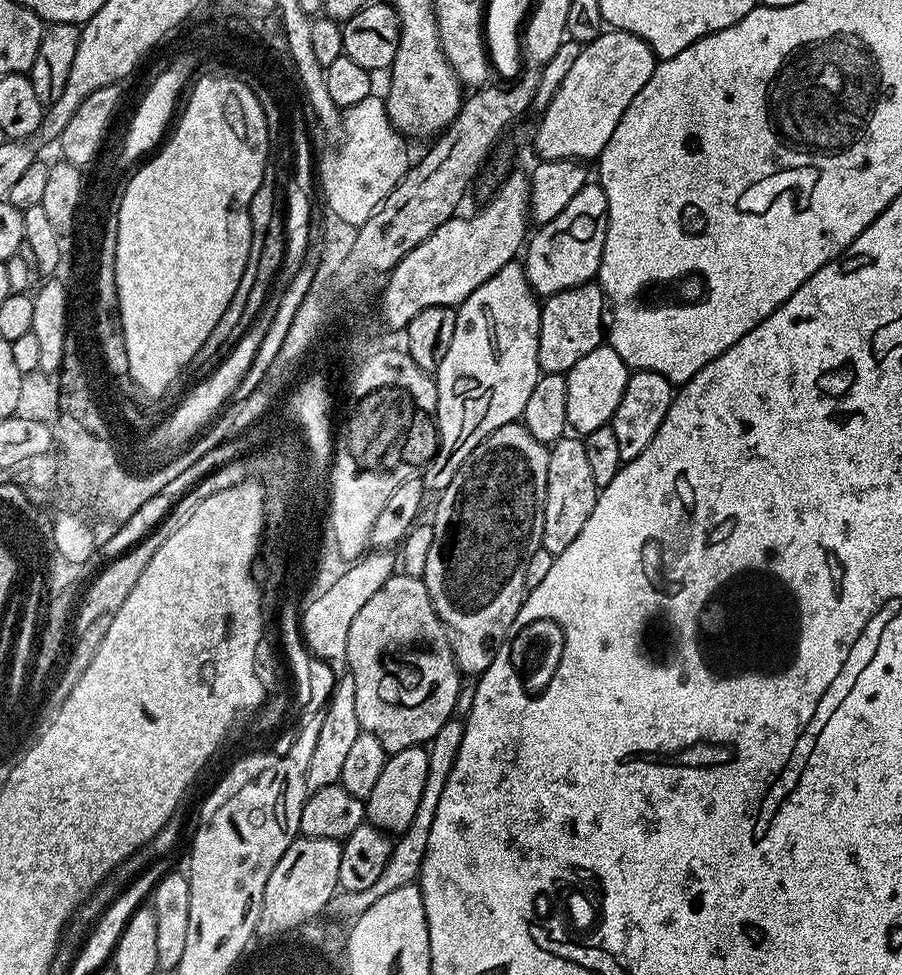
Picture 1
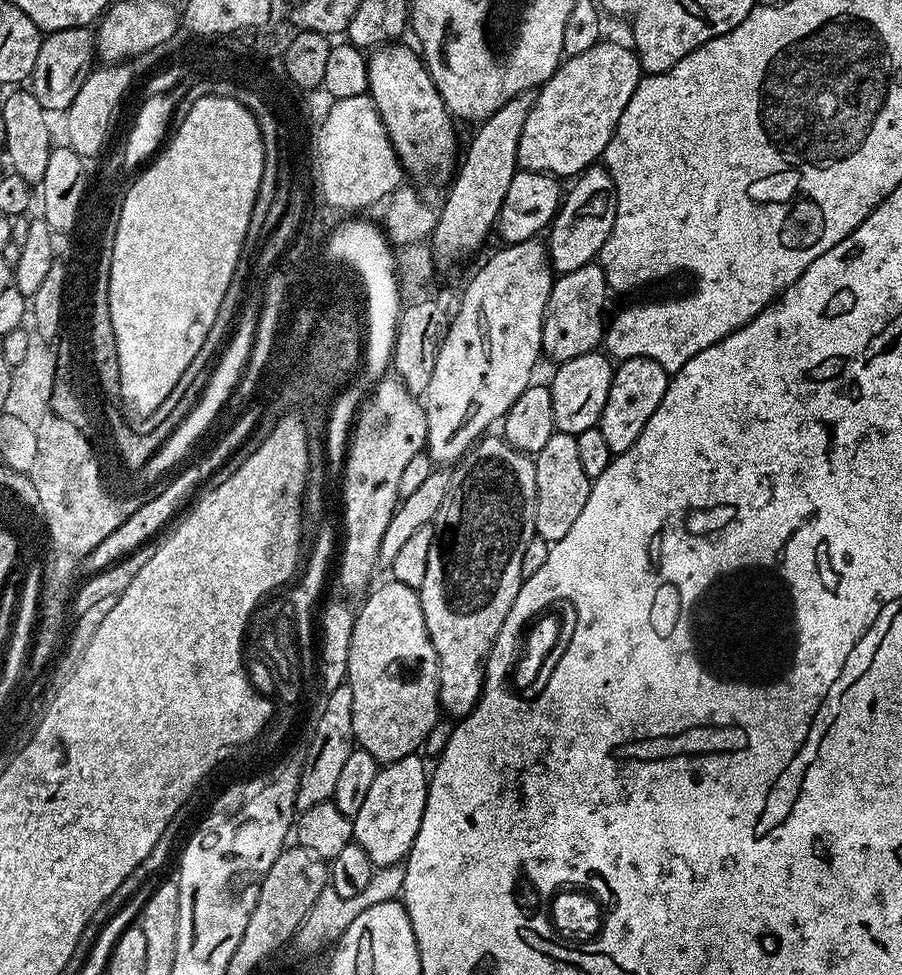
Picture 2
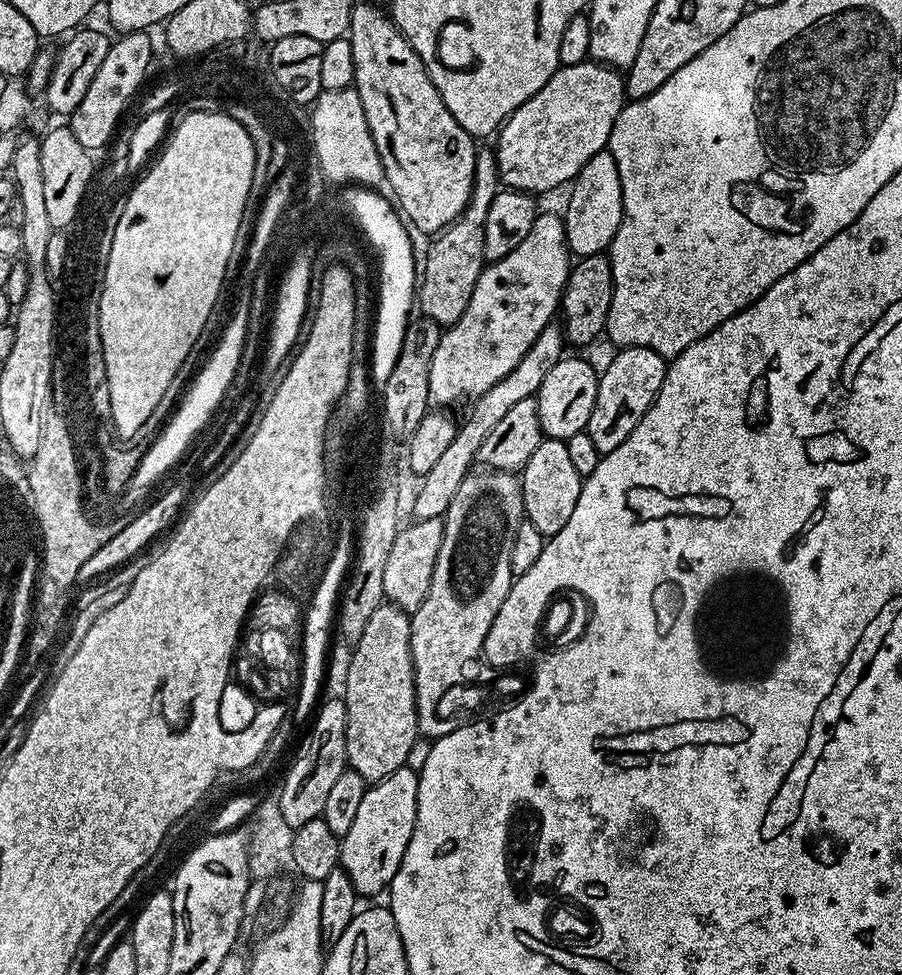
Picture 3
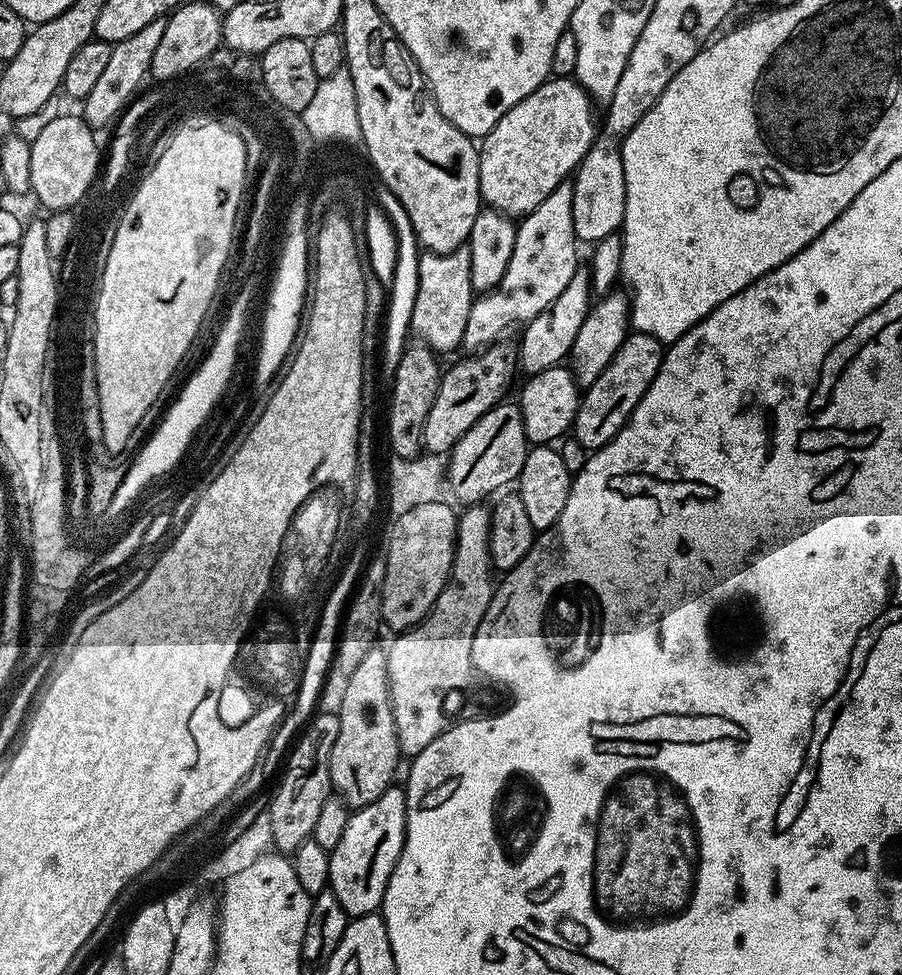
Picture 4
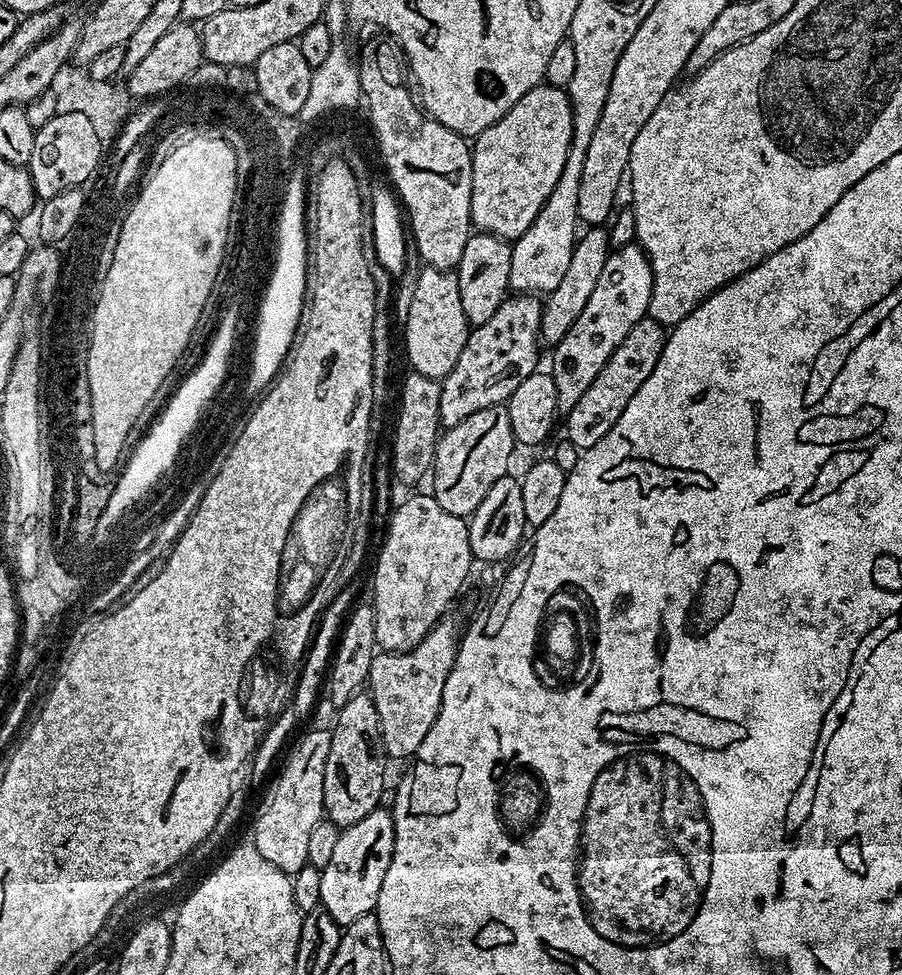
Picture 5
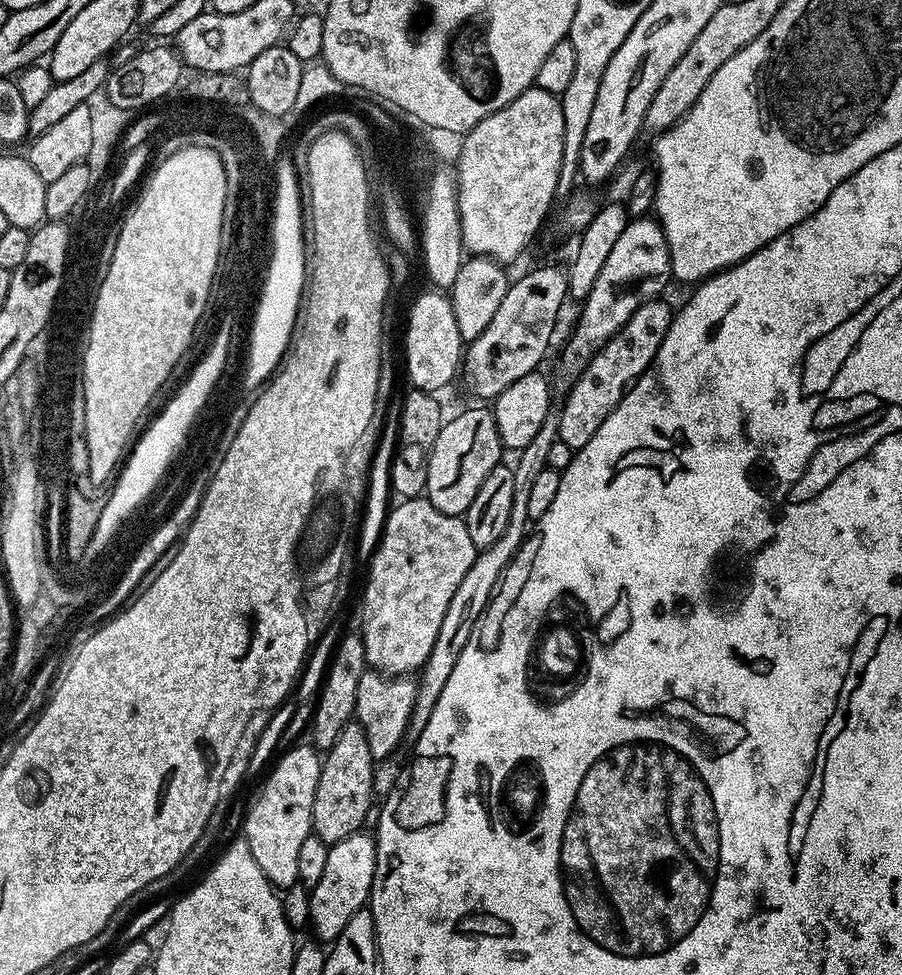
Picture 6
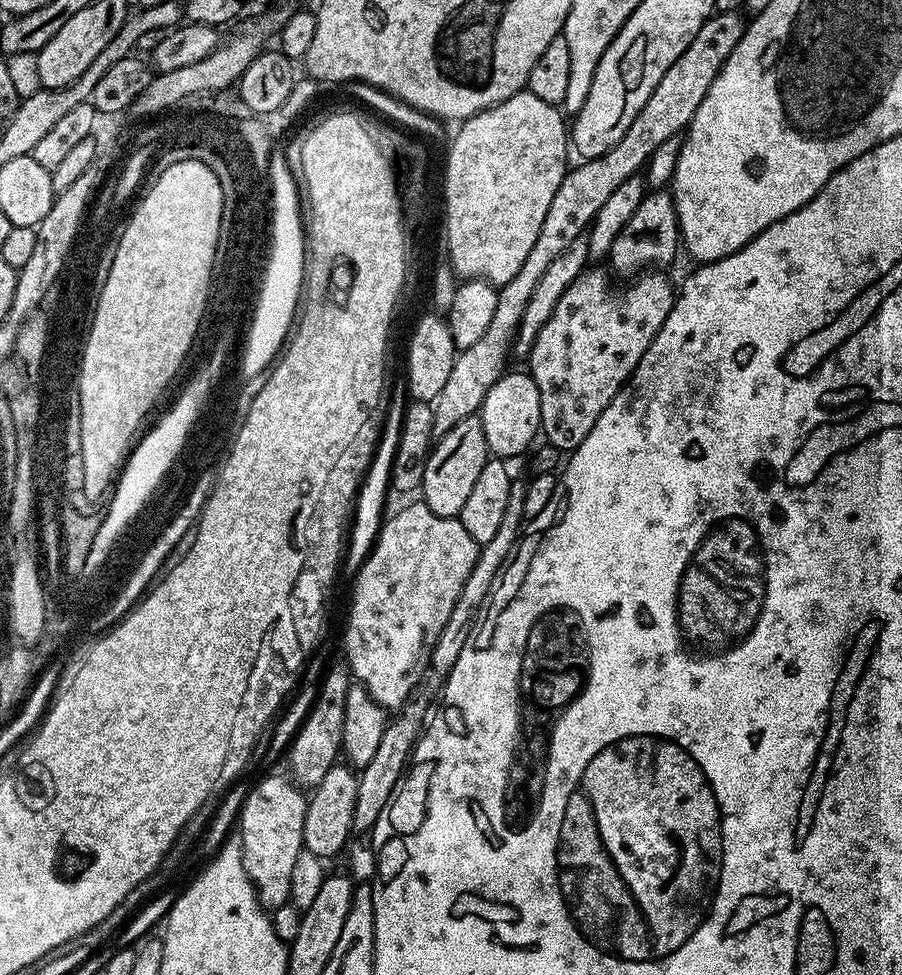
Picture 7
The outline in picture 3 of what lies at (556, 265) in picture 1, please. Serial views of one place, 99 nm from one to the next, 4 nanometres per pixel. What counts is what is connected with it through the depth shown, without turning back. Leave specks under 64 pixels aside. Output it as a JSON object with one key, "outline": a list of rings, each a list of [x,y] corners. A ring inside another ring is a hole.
{"outline":[[[606,150],[594,154],[570,185],[568,209],[562,212],[568,251],[573,257],[598,255],[611,249],[614,234],[622,222],[622,178],[618,178],[618,162]]]}

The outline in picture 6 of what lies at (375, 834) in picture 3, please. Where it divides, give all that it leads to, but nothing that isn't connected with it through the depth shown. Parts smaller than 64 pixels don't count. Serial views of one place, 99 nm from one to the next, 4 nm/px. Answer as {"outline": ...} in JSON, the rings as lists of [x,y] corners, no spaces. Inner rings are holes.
{"outline":[[[361,830],[342,838],[329,847],[326,854],[326,866],[322,869],[322,878],[311,885],[309,898],[310,928],[324,942],[335,942],[346,922],[354,918],[369,903],[372,895],[372,883],[376,873],[376,842],[367,831]]]}

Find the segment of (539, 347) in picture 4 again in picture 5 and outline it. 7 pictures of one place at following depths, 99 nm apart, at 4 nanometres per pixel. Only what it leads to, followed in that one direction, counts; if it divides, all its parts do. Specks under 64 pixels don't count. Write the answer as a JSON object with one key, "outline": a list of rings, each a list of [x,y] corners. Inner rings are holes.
{"outline":[[[592,226],[585,232],[588,233],[585,236],[583,233],[572,248],[570,267],[566,269],[562,282],[558,282],[558,286],[554,286],[554,290],[547,293],[543,301],[540,340],[545,345],[556,345],[577,321],[579,314],[585,309],[586,302],[589,301],[590,294],[594,291],[594,286],[597,285],[598,278],[601,277],[602,266],[606,264],[610,253],[609,233],[603,227]]]}

